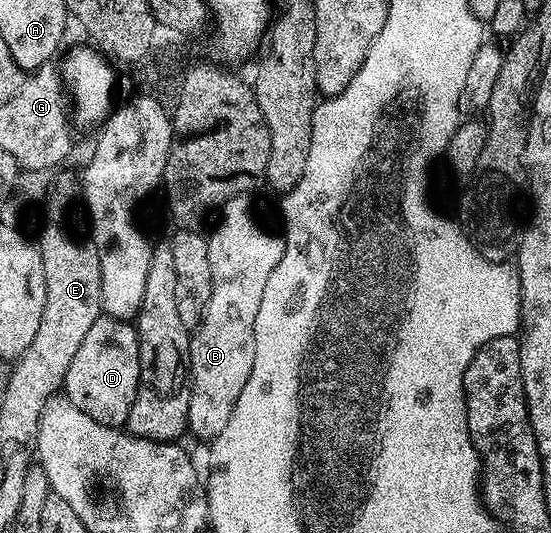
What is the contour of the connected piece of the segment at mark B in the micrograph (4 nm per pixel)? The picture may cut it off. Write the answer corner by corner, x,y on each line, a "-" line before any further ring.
237,194
232,196
232,200
228,200
221,206
220,214
223,218
219,220
218,227
214,231
209,231
206,243
208,244
208,268
212,270
212,290
208,296
208,302
202,313
201,320
198,325
193,327
192,333
188,338
188,377
190,380
190,399
188,400
188,416
186,417
186,425
189,433
194,433
198,438
206,438
212,440
224,428
224,424
228,420
228,416
232,416
232,408
236,404
236,400
240,396
240,392
244,388
244,384
248,384
248,376
252,372
252,364
256,360
256,344
254,343
254,324
256,322
256,312
260,310
260,299
264,296
264,284
268,284
268,276
272,276
272,268
276,268
276,264
280,264
280,256
282,255
281,237
273,238
268,231
262,230
262,226
258,223
258,218
254,215
254,202
250,194

